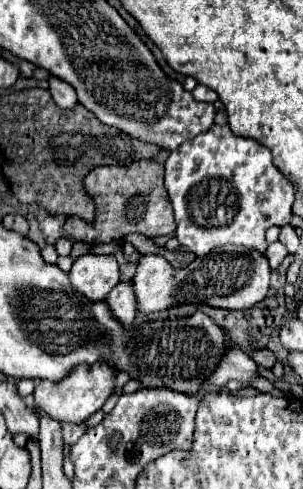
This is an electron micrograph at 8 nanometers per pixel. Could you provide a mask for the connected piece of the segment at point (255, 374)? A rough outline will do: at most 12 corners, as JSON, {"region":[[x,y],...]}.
{"region":[[232,348],[212,374],[214,386],[230,380],[250,388],[260,378],[256,362]]}

